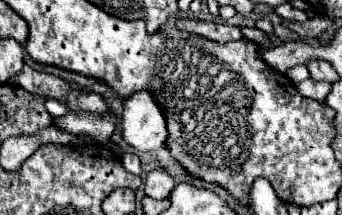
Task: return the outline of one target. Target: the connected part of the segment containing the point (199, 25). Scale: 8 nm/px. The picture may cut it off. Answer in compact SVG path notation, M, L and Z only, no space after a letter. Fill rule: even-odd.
M178 18L176 26L186 30L186 32L206 36L206 38L216 40L216 42L230 42L230 40L244 38L240 34L240 28L224 24L224 22L204 22L204 20L196 20L196 18Z

